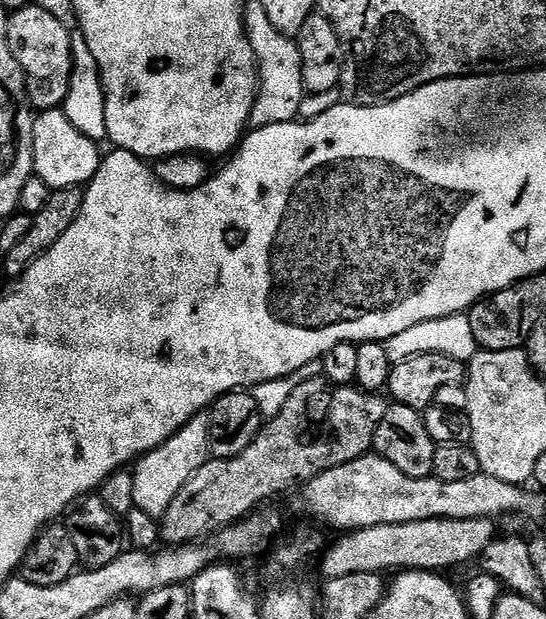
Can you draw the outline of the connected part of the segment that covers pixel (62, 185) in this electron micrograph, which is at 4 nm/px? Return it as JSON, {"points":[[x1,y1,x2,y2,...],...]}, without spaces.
{"points":[[62,108,42,110,33,121,34,176,40,177,52,191,86,186,97,175,100,146,73,127]]}

